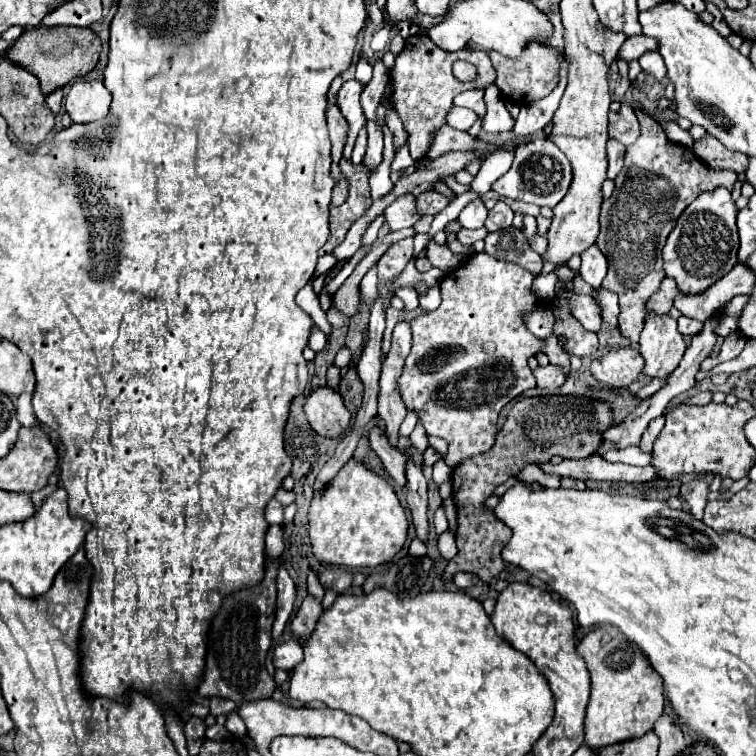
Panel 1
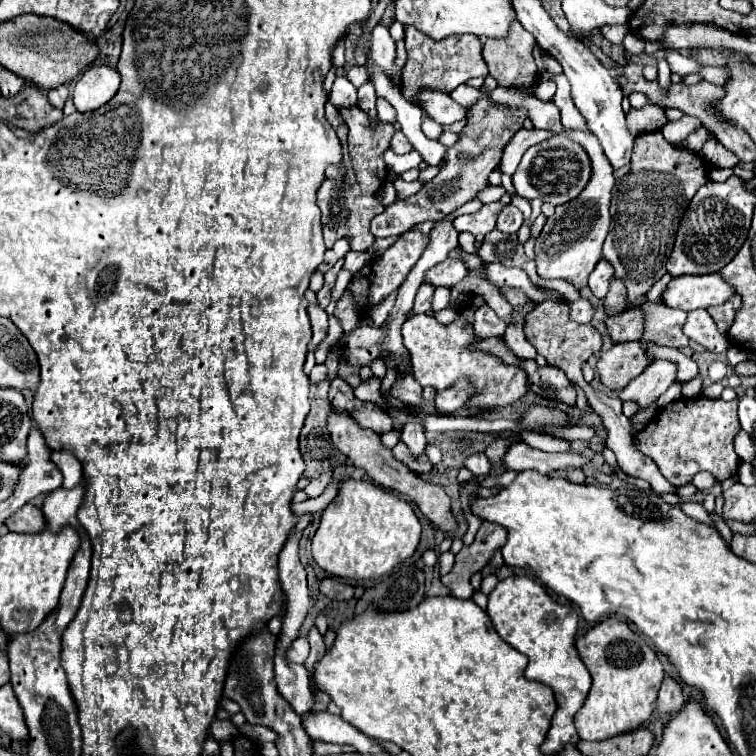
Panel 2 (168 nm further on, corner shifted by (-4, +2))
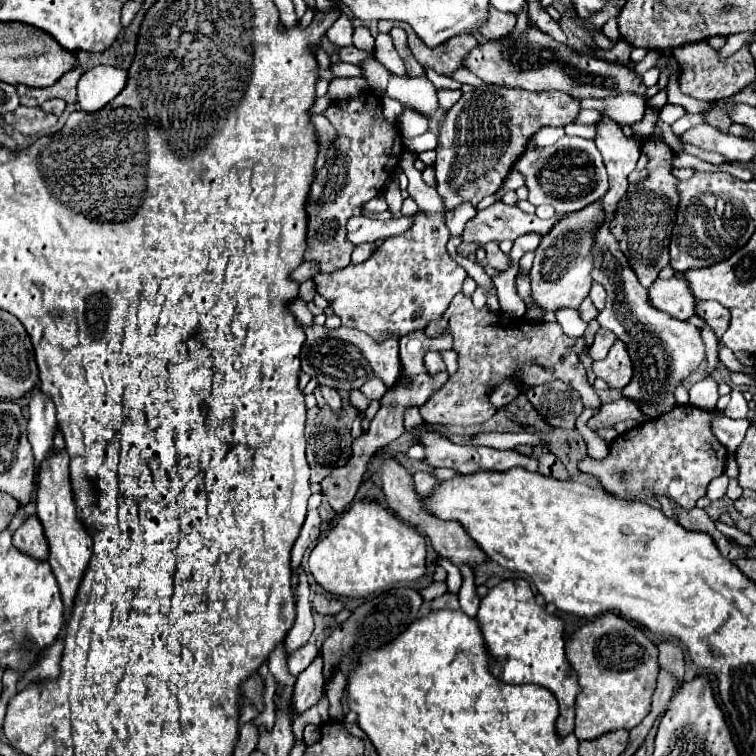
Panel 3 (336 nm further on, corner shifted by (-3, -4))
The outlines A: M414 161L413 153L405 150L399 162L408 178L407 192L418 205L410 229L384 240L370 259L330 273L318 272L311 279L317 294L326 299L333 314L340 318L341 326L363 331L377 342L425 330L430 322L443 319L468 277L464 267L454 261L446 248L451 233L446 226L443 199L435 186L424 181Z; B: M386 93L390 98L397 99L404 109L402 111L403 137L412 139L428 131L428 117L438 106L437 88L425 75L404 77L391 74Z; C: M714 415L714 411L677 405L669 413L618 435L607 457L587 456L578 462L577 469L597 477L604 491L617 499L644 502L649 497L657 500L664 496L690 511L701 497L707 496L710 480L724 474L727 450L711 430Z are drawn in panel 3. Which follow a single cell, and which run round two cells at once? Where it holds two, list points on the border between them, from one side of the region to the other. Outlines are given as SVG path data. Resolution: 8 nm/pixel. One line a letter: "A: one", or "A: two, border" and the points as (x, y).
A: one
B: two, border (404, 108), (408, 107), (413, 111), (420, 112), (427, 118)
C: one

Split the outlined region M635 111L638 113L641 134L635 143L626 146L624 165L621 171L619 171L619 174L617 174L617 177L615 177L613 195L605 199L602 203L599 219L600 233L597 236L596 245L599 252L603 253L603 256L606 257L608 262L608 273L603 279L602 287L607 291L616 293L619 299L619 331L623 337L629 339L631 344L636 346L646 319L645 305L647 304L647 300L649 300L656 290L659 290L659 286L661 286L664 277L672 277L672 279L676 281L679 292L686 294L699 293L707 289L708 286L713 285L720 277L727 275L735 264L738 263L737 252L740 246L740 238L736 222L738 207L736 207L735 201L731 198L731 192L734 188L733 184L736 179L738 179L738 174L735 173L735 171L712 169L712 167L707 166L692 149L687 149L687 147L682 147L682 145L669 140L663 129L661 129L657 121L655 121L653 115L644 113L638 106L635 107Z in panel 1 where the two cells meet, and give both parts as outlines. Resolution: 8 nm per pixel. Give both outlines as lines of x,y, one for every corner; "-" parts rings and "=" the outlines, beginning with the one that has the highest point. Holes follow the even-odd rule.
638,106
635,107
635,111
638,113
641,134
635,143
626,146
624,165
615,177
613,195
602,203
599,219
600,233
597,236
596,245
608,262
608,273
603,279
602,287
616,293
619,299
619,331
636,346
646,319
647,300
656,290
659,290
665,277
662,249
679,215
704,191
719,187
733,190
738,174
735,171
712,169
707,166
692,149
669,140
653,115
644,113
=
719,187
711,191
704,191
679,215
673,231
667,237
667,242
662,249
664,273
676,281
679,292
686,294
699,293
708,286
713,285
720,277
724,277
738,263
737,252
740,238
737,226
738,207
731,198
732,190

